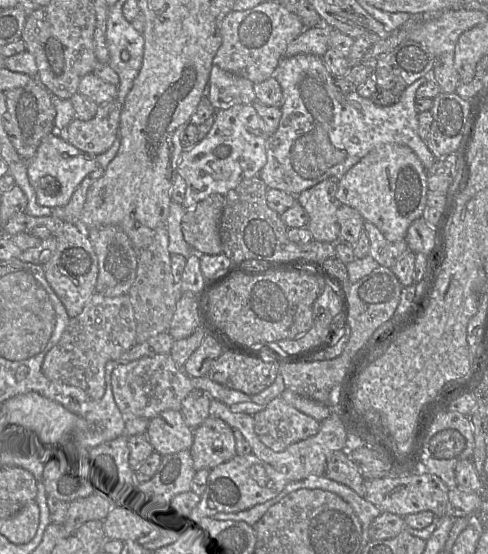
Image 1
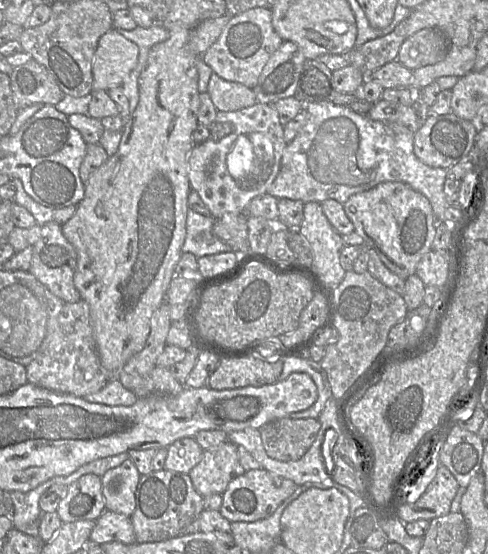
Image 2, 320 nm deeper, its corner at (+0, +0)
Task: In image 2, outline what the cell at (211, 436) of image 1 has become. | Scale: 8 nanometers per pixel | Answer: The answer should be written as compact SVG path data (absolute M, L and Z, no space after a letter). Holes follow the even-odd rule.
M225 441L216 447L203 450L203 456L201 461L196 466L194 466L188 473L194 488L201 496L205 497L212 494L222 495L224 491L227 489L228 484L234 478L242 475L245 472L245 470L243 469L242 465L239 462L238 453L237 453L238 446L241 445L235 445L229 441Z

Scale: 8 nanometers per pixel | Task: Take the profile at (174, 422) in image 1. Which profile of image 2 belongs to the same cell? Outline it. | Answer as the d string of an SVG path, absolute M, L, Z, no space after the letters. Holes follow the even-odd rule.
M194 437L178 439L167 447L164 469L188 474L202 459L203 449Z

